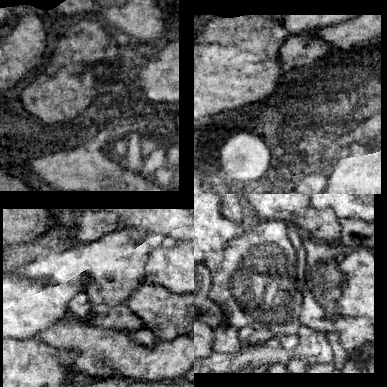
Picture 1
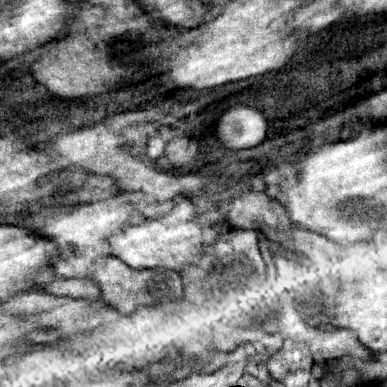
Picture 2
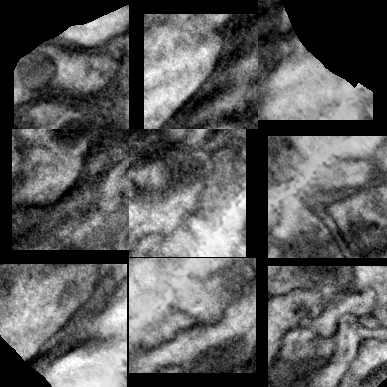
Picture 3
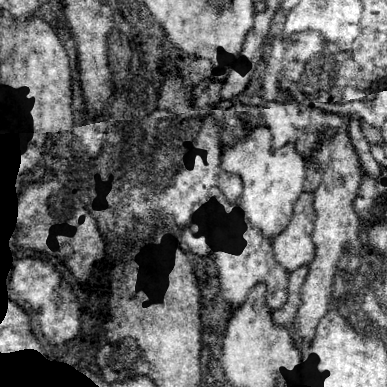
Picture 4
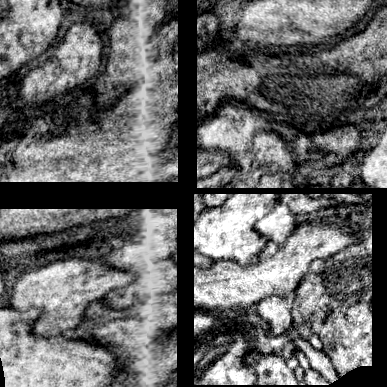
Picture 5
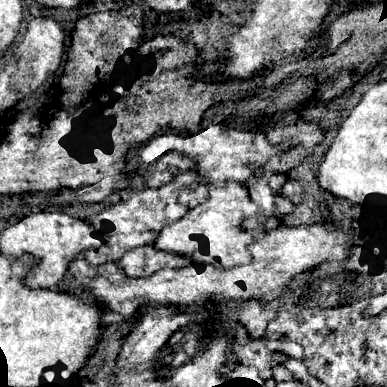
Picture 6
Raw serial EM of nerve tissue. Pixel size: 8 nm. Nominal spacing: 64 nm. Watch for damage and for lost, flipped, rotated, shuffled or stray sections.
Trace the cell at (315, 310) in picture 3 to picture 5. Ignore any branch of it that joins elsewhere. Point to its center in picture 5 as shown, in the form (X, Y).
(277, 227)

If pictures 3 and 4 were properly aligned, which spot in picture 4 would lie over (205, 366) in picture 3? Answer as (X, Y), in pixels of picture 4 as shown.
(344, 295)

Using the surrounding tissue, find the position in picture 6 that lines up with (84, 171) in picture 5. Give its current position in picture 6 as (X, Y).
(36, 169)

